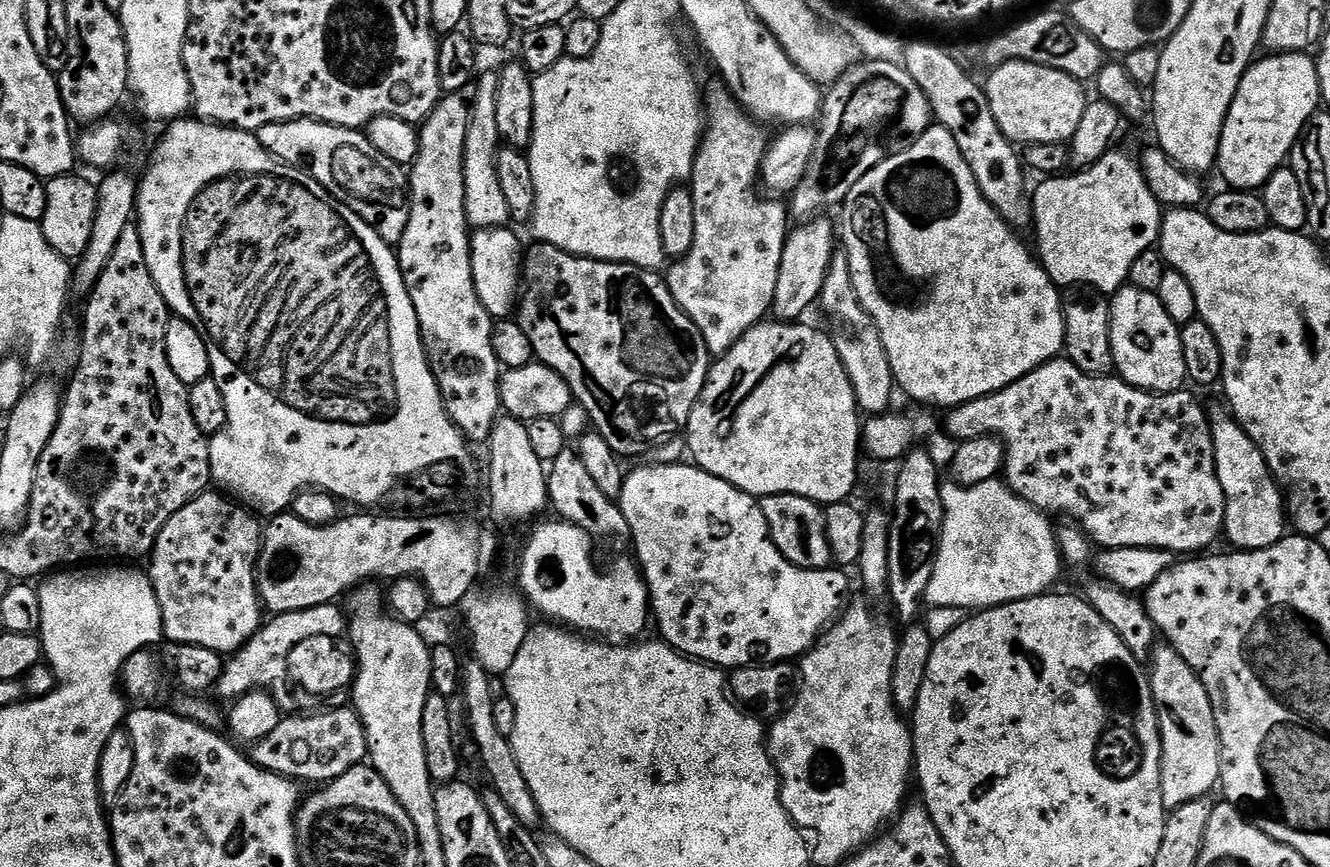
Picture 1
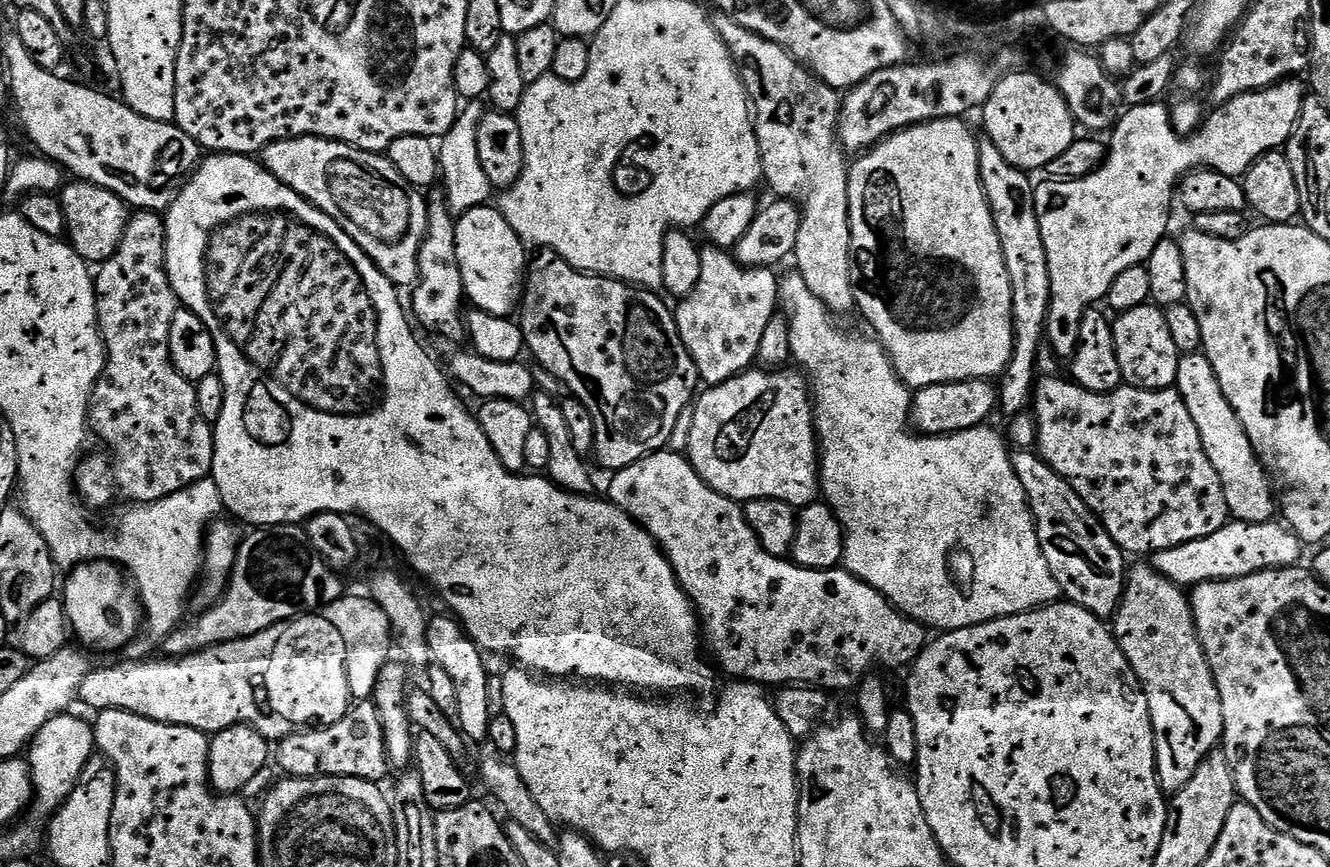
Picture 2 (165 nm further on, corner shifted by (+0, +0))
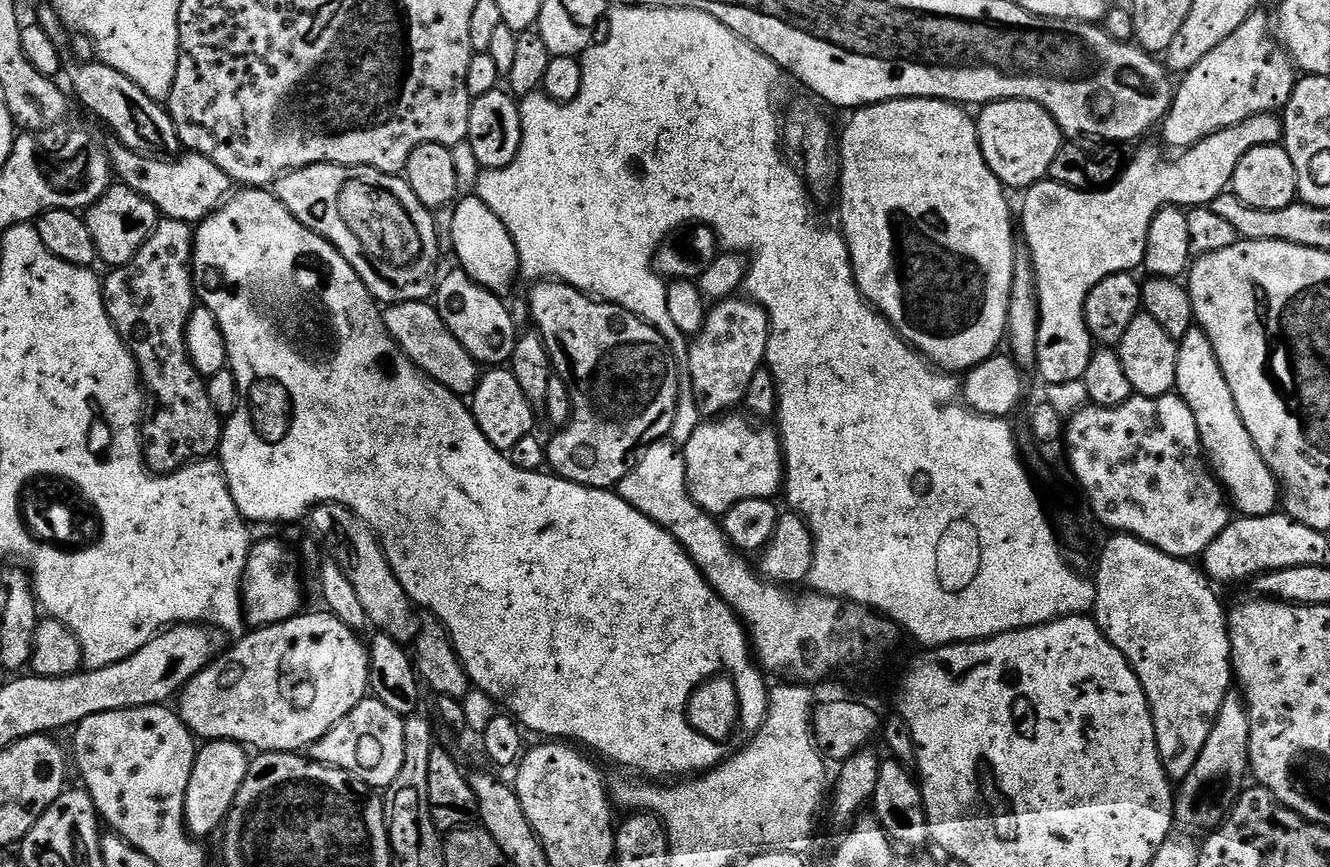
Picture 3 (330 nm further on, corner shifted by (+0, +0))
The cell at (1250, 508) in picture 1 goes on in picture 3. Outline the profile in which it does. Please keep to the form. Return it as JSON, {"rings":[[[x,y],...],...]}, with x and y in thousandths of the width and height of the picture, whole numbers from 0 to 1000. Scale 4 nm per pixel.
{"rings":[[[901,376],[896,377],[886,394],[886,431],[883,451],[895,468],[898,478],[898,487],[901,487],[901,501],[905,516],[905,525],[914,550],[917,555],[923,576],[928,582],[932,595],[955,595],[961,586],[961,559],[959,548],[952,537],[949,524],[946,524],[946,514],[943,514],[943,505],[940,505],[940,496],[934,487],[934,478],[931,478],[931,468],[928,464],[928,454],[916,422],[916,413],[913,408],[913,399],[910,399],[910,390]]]}

